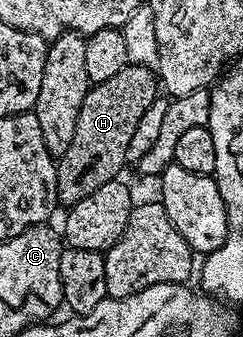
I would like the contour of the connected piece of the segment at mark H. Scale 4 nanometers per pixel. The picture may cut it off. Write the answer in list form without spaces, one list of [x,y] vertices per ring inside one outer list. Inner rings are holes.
[[[134,63],[119,69],[108,81],[90,86],[87,97],[83,97],[83,109],[79,109],[79,121],[75,121],[75,137],[71,137],[67,153],[56,160],[58,204],[74,207],[83,197],[122,174],[120,171],[127,166],[127,145],[131,145],[131,136],[151,101],[158,97],[158,76],[150,68]]]

